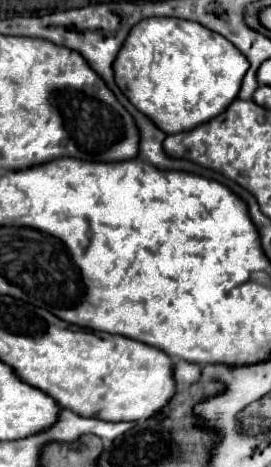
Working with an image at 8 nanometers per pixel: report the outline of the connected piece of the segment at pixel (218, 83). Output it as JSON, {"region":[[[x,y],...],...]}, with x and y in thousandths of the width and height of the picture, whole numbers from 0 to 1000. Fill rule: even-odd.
{"region":[[[554,36],[494,54],[428,118],[428,182],[472,216],[613,289],[708,281],[812,246],[871,208],[915,126],[827,79],[723,54],[620,36]]]}

